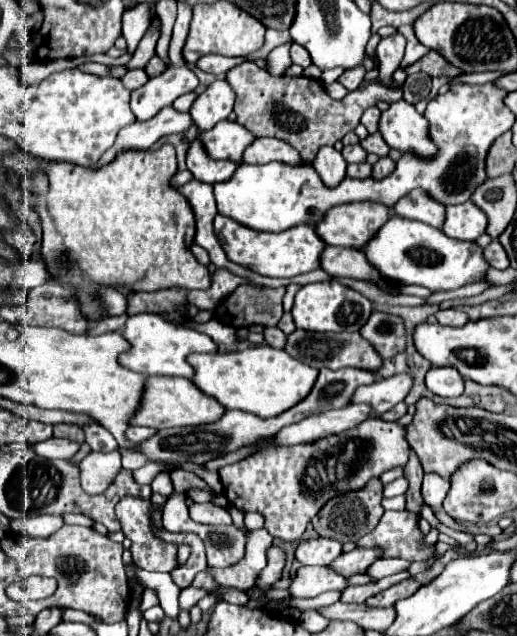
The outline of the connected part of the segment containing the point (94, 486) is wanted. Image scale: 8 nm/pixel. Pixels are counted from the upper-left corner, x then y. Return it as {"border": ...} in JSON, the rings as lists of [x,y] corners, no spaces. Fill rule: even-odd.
{"border":[[[91,451],[79,463],[83,491],[87,491],[91,495],[103,493],[109,487],[109,483],[113,481],[113,477],[119,473],[119,469],[121,469],[119,451],[111,451],[111,453]]]}

